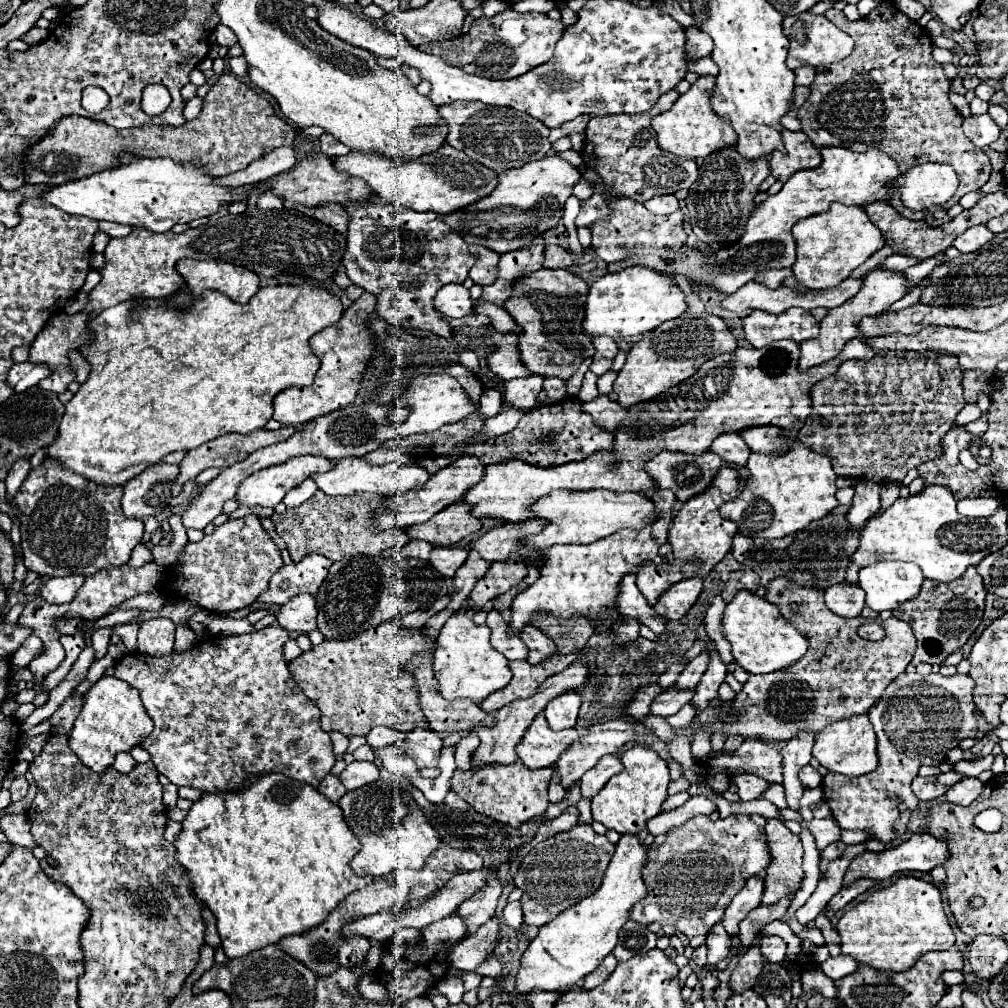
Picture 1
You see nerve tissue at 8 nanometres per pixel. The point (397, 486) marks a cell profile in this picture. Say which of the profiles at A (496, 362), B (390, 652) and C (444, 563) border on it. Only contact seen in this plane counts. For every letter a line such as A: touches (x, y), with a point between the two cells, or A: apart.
A: apart
B: apart
C: apart

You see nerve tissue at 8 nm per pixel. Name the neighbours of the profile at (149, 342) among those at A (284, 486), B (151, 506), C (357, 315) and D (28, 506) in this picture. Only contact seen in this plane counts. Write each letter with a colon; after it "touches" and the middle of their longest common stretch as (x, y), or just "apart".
A: apart
B: touches (141, 472)
C: touches (315, 372)
D: touches (82, 475)

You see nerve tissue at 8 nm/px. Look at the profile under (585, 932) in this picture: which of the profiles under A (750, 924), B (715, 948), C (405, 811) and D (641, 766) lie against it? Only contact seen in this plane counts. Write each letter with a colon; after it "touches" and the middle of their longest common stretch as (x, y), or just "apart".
A: apart
B: apart
C: apart
D: touches (628, 833)

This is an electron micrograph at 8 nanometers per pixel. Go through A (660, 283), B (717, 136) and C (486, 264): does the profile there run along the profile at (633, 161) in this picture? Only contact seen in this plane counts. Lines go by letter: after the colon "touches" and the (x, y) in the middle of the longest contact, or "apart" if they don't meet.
A: apart
B: touches (656, 137)
C: apart

